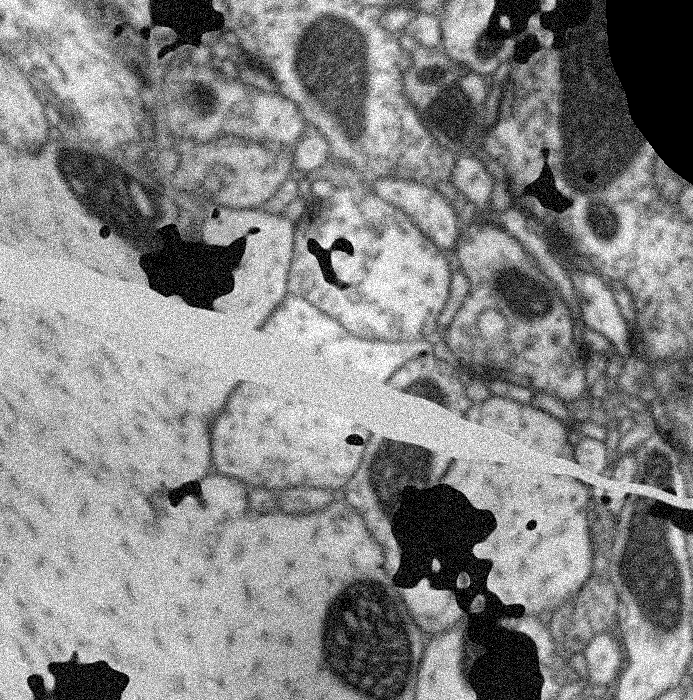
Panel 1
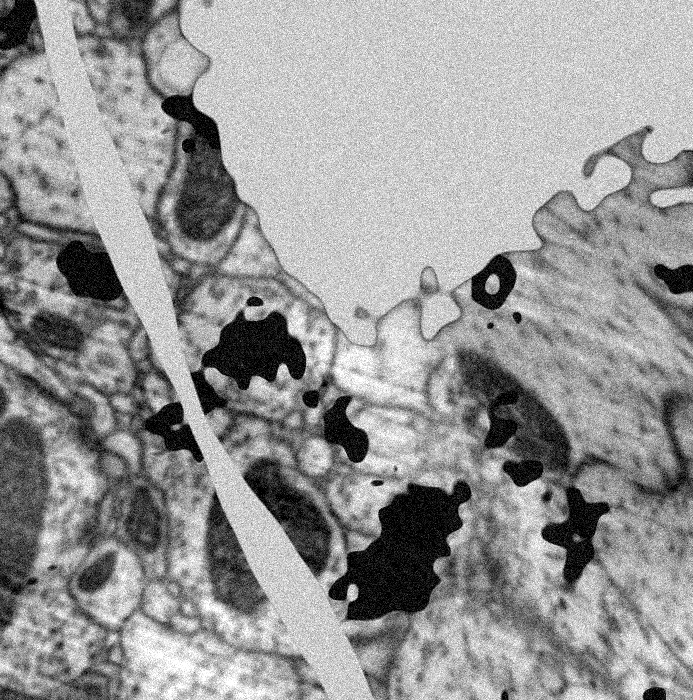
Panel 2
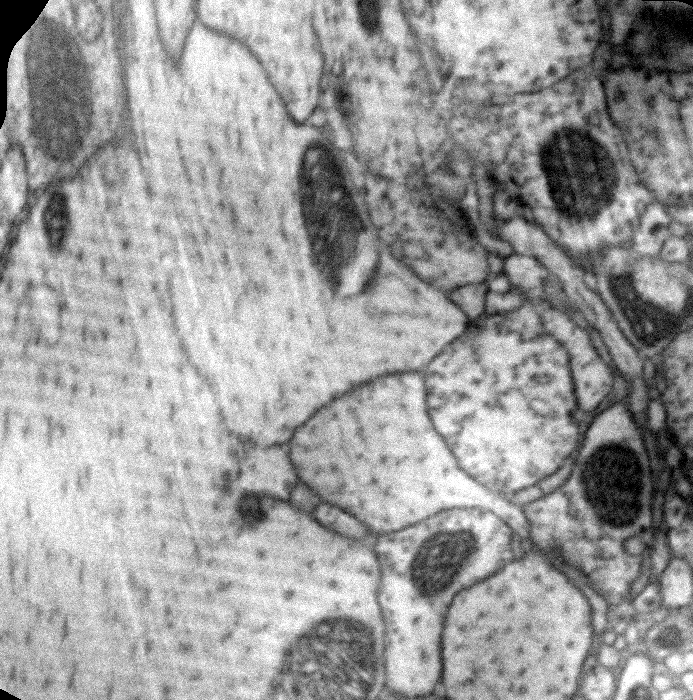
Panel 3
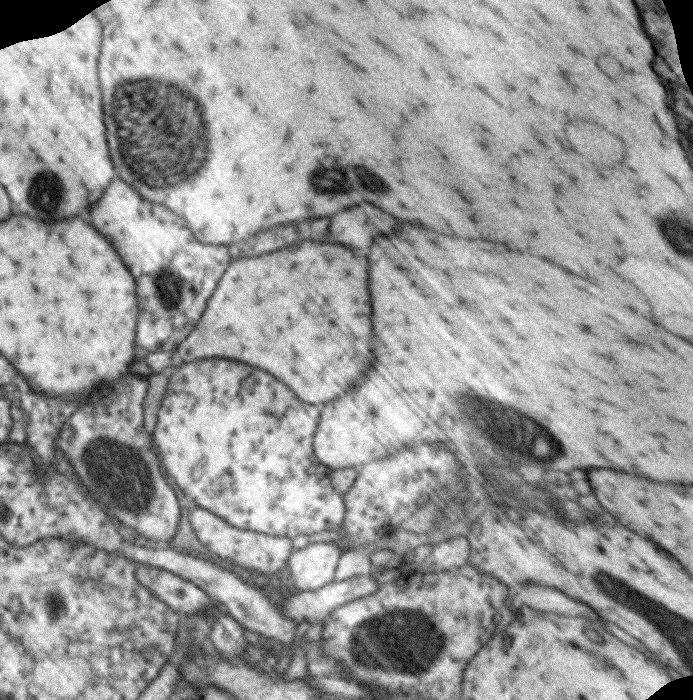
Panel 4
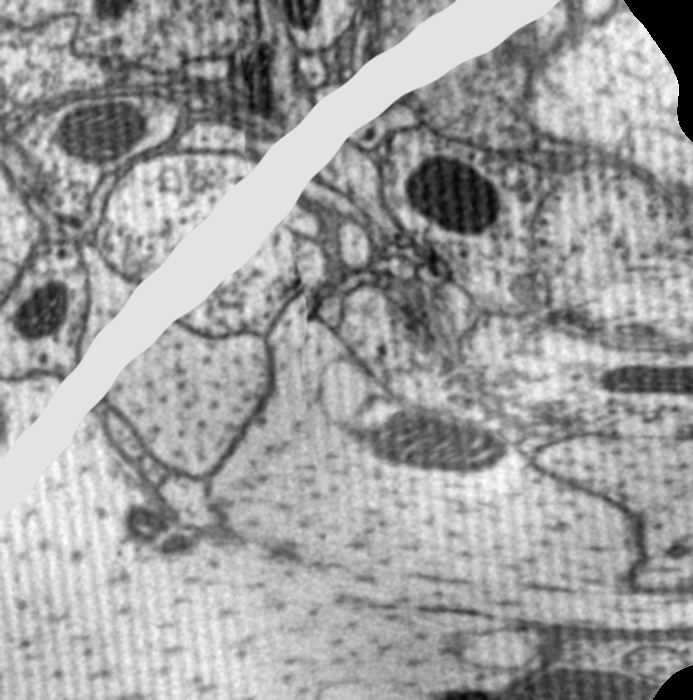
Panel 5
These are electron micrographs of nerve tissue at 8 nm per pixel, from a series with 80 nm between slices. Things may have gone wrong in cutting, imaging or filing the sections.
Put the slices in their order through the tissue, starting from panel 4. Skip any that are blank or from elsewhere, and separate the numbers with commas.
4, 5, 3, 1, 2

